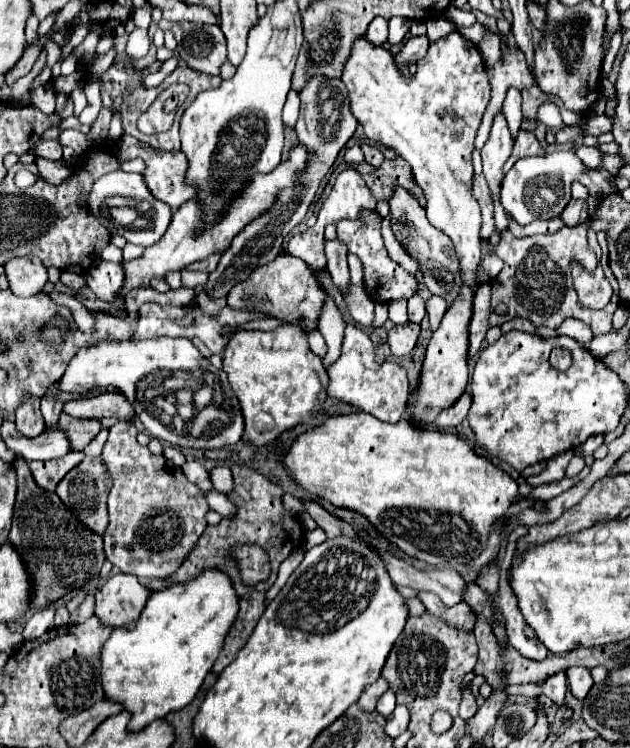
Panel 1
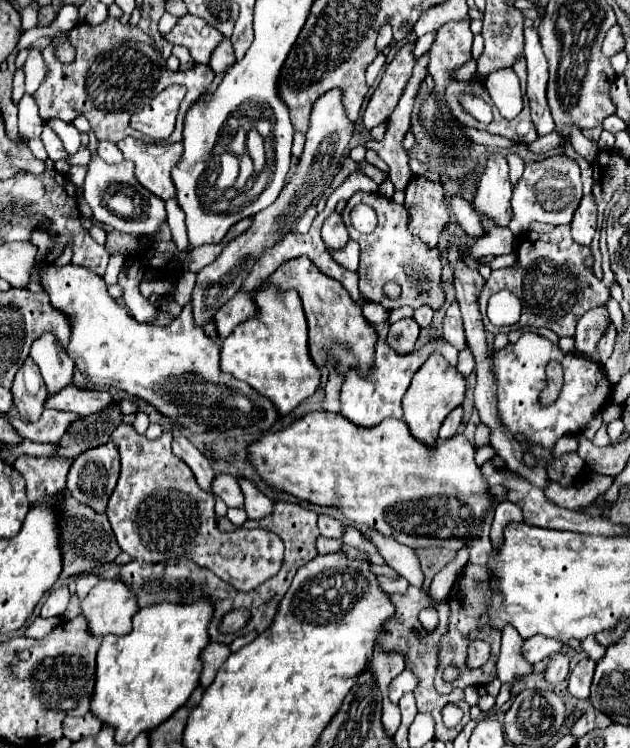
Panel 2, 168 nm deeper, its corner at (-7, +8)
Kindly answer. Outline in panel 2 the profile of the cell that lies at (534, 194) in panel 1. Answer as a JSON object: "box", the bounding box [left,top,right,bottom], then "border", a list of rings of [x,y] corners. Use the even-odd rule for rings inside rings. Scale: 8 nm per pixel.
{"box":[509,153,581,235],"border":[[[565,153],[551,155],[543,161],[531,161],[525,165],[525,171],[517,185],[513,187],[513,217],[509,223],[509,229],[515,235],[521,235],[529,229],[529,223],[541,221],[541,223],[569,223],[573,217],[573,211],[577,209],[581,201],[581,179],[579,179],[579,163]]]}

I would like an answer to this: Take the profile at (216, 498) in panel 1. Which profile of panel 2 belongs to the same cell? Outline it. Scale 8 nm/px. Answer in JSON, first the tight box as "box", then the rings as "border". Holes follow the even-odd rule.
{"box":[227,507,247,525],"border":[[[231,507],[227,511],[227,519],[233,523],[233,525],[243,525],[247,521],[247,513],[245,513],[245,507]]]}

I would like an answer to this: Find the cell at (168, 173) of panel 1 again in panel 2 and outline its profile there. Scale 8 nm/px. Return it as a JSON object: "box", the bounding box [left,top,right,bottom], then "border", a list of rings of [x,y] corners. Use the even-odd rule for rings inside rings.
{"box":[117,137,183,201],"border":[[[125,137],[117,143],[123,151],[125,159],[135,163],[135,177],[145,185],[151,193],[161,197],[163,201],[177,197],[177,187],[171,179],[171,169],[183,155],[183,143],[155,145],[143,143],[135,137]]]}

